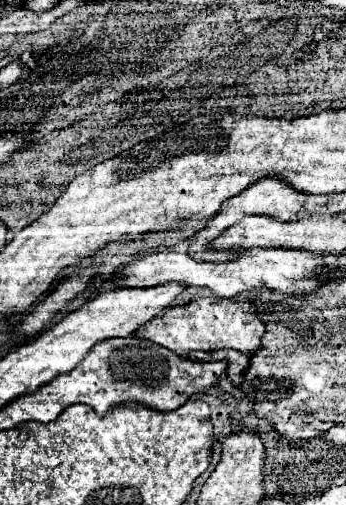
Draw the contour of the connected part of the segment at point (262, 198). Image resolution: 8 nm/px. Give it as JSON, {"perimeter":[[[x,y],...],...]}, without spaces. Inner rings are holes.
{"perimeter":[[[259,180],[257,184],[253,184],[251,188],[247,188],[245,192],[229,198],[223,208],[219,210],[219,214],[215,214],[213,218],[205,220],[205,226],[201,230],[197,230],[195,234],[189,236],[189,250],[187,254],[193,256],[193,260],[205,260],[205,262],[229,262],[229,260],[237,260],[243,252],[241,250],[235,250],[235,248],[229,248],[229,250],[217,250],[217,248],[211,248],[211,242],[221,236],[221,232],[225,232],[225,228],[233,226],[235,222],[239,222],[243,216],[249,216],[249,214],[261,214],[261,216],[271,216],[271,218],[279,218],[283,222],[289,222],[289,220],[295,220],[297,218],[297,212],[303,208],[305,204],[305,198],[307,194],[301,194],[293,188],[289,188],[287,182],[283,180]]]}

